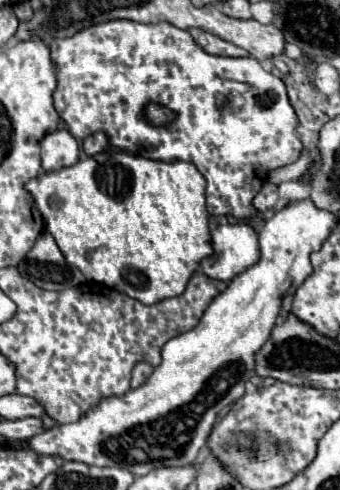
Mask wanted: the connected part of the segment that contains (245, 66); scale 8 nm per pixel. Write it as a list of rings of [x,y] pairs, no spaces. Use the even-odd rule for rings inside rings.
[[[109,20],[109,22],[103,22],[103,24],[95,24],[95,26],[89,26],[77,34],[73,34],[71,38],[55,38],[51,44],[51,54],[53,54],[53,62],[57,66],[57,74],[59,74],[59,84],[57,84],[57,90],[53,94],[55,98],[55,110],[59,112],[61,120],[65,122],[65,126],[69,128],[69,132],[75,136],[75,138],[87,138],[95,132],[105,132],[107,138],[109,138],[109,144],[117,146],[119,150],[125,150],[125,152],[135,152],[137,156],[143,156],[143,158],[151,158],[151,160],[163,160],[163,162],[173,162],[173,160],[183,160],[183,162],[191,162],[197,166],[197,170],[205,176],[207,180],[207,210],[209,214],[213,216],[233,216],[237,220],[249,220],[253,218],[253,214],[257,216],[257,210],[253,206],[253,198],[257,196],[257,192],[261,190],[261,186],[267,182],[267,174],[269,170],[275,170],[275,168],[281,168],[285,164],[291,164],[299,158],[301,150],[303,150],[303,144],[301,140],[297,138],[295,134],[295,128],[297,128],[297,116],[295,116],[295,110],[287,98],[287,90],[285,90],[285,84],[281,78],[273,76],[271,72],[265,72],[261,68],[261,64],[247,56],[247,58],[223,58],[223,56],[213,56],[213,54],[207,54],[205,50],[201,50],[191,34],[187,30],[181,30],[181,28],[175,28],[171,26],[169,22],[159,22],[159,24],[139,24],[139,22],[133,22],[133,20]],[[221,92],[225,98],[231,94],[231,92],[237,92],[239,96],[247,96],[249,94],[249,102],[243,102],[239,108],[233,108],[235,116],[229,114],[225,116],[225,108],[219,110],[215,106],[215,94]],[[147,104],[159,104],[159,106],[167,106],[171,108],[176,114],[176,119],[169,126],[169,128],[151,128],[151,124],[145,120],[145,112],[143,108]]]

